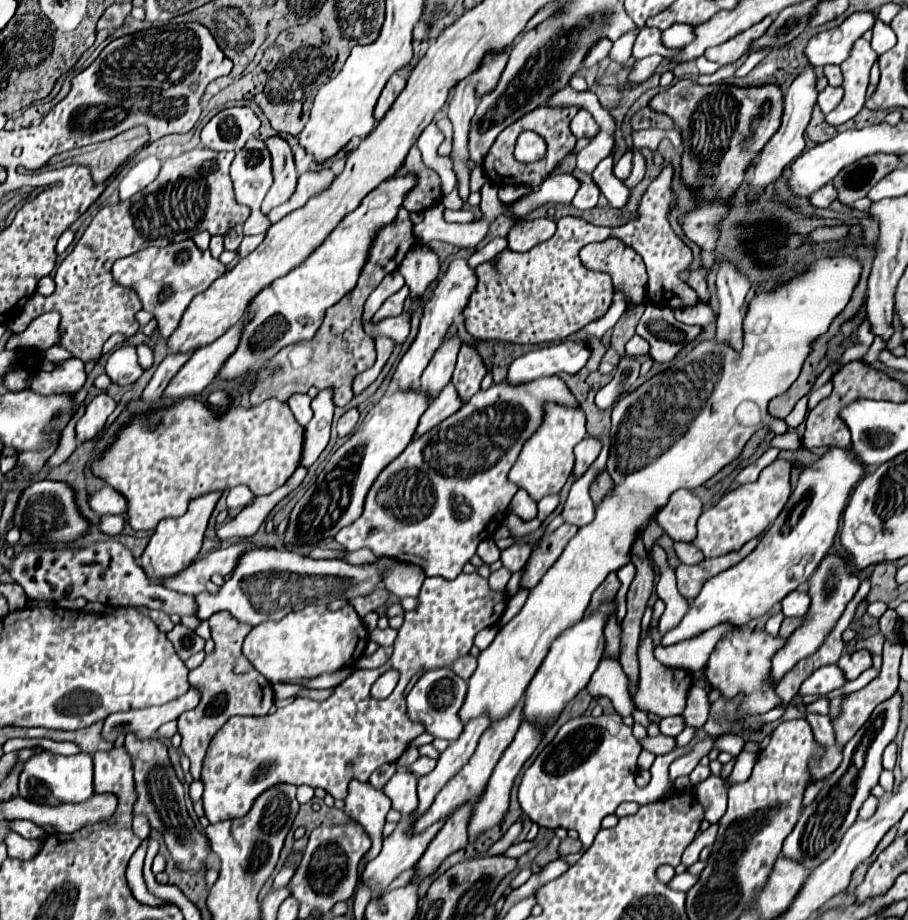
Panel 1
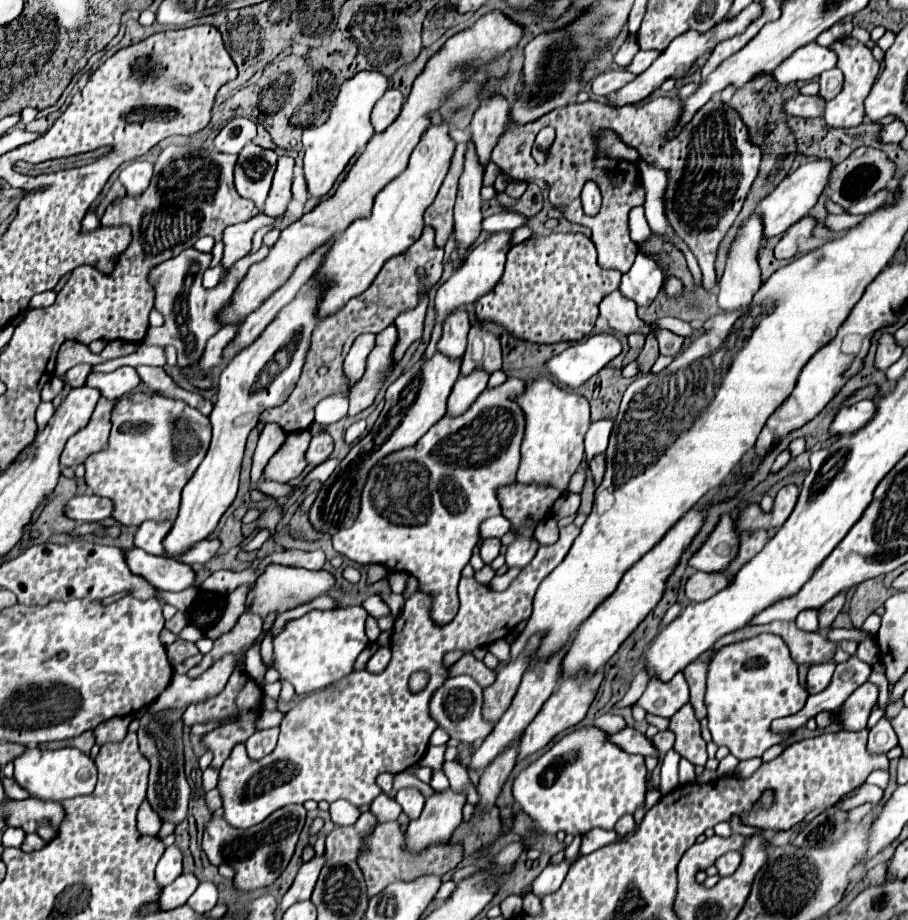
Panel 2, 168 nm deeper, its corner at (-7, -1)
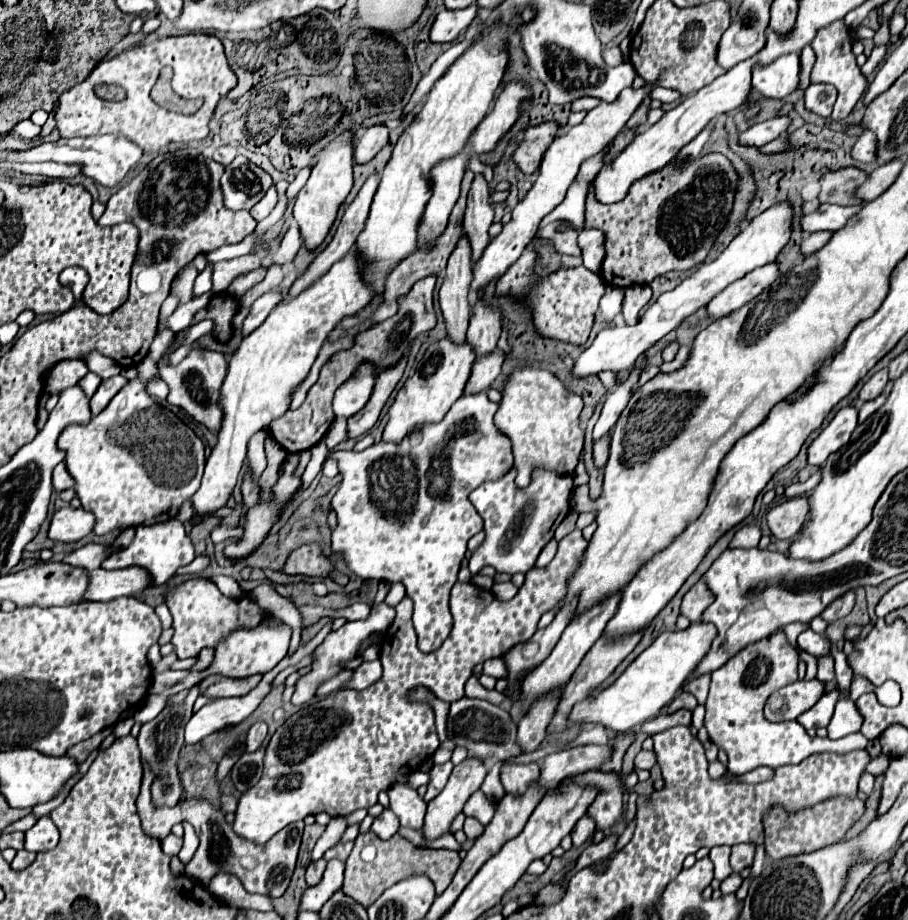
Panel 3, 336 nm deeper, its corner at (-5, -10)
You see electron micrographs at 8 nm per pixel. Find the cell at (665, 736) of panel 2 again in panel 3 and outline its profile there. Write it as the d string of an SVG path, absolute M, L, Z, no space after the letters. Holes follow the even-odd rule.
M642 750L636 758L634 758L634 768L642 768L642 770L650 770L652 766L656 764L656 756L654 756L654 752L650 750Z

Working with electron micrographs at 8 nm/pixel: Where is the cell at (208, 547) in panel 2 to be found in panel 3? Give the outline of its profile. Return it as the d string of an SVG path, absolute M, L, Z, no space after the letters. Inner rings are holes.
M168 520L166 524L152 524L152 526L138 526L136 536L130 542L128 548L112 552L104 562L102 568L106 570L118 570L118 568L130 568L140 566L150 572L152 586L160 586L168 582L174 572L182 566L188 566L192 562L192 542L184 530L184 524L178 520Z

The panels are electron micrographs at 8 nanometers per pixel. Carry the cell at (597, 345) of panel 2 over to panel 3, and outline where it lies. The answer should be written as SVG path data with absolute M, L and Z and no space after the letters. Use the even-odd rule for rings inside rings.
M788 202L784 204L776 204L770 210L762 212L760 216L756 216L732 242L730 246L710 264L702 264L692 276L688 276L686 280L680 282L680 286L676 286L670 292L664 292L640 318L638 324L634 326L610 326L604 328L596 340L592 342L592 346L588 346L574 364L572 374L576 378L584 378L590 374L598 374L604 370L612 370L612 372L620 372L620 370L630 370L634 368L636 360L640 354L644 354L650 346L654 346L660 338L664 338L668 332L676 330L688 316L692 316L698 308L706 306L720 290L724 290L726 286L730 286L734 280L740 280L742 276L746 276L748 272L762 268L770 262L776 260L776 256L780 254L780 250L786 246L788 238L790 238L790 216L792 216L792 208Z

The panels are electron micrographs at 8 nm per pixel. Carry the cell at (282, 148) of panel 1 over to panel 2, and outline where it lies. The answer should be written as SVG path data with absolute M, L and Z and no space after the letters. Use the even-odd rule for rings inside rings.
M282 155L278 159L278 167L274 173L274 181L272 181L272 191L268 195L264 213L270 217L280 217L284 215L288 203L292 201L292 169L294 169L294 159L288 155Z

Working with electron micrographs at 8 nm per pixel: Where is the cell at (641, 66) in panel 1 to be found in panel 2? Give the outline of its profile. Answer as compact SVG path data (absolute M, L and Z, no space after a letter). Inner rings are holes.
M604 71L602 75L594 77L594 83L592 83L592 91L594 95L608 95L612 91L618 91L620 87L628 85L636 75L630 73L630 71Z

